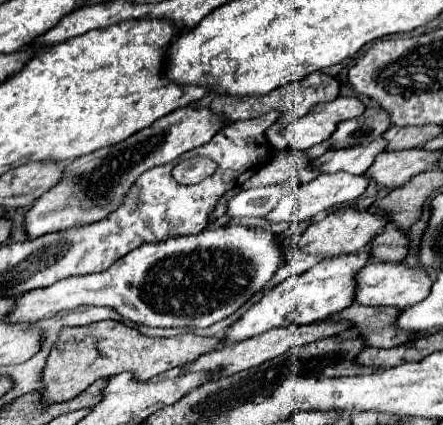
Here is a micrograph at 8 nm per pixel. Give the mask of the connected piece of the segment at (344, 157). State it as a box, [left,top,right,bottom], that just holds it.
[312,138,386,176]

